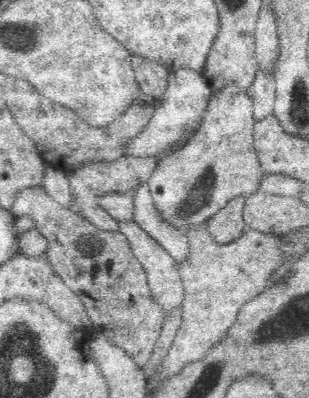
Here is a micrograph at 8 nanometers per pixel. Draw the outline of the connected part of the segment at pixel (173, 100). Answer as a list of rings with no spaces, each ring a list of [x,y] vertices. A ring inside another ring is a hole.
[[[181,68],[170,75],[169,85],[167,85],[161,105],[155,109],[155,114],[151,117],[149,125],[126,145],[125,157],[167,156],[169,155],[169,147],[173,147],[173,143],[179,141],[185,135],[185,131],[191,131],[191,129],[193,129],[193,133],[197,131],[195,127],[199,127],[201,117],[207,109],[211,89],[198,71]]]

